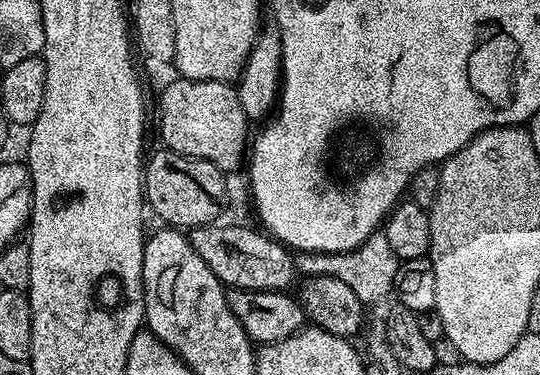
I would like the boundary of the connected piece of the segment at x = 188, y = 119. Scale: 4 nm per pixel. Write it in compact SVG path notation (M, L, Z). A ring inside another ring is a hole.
M173 78L161 92L161 140L170 152L206 160L221 172L232 174L246 163L249 127L251 121L239 106L239 94L232 83Z

